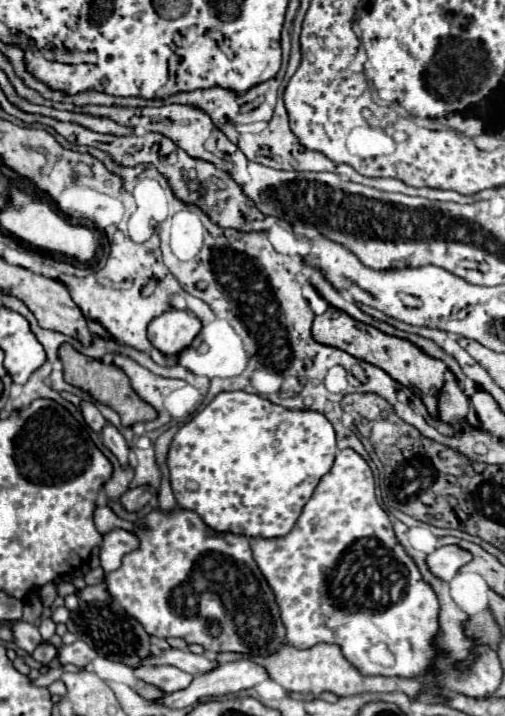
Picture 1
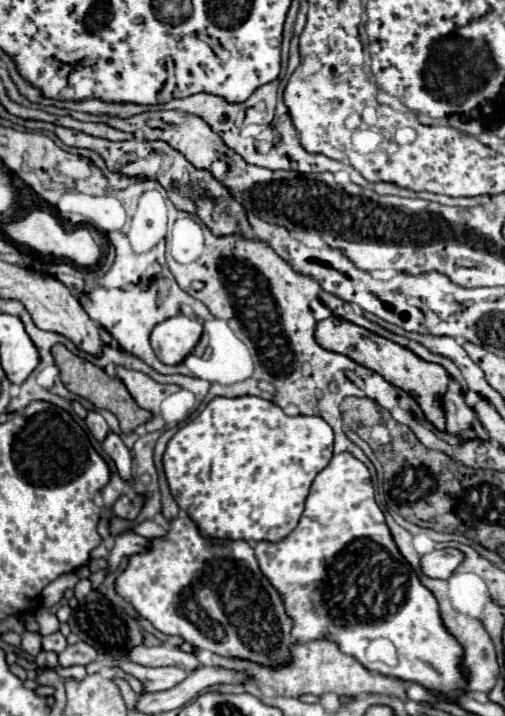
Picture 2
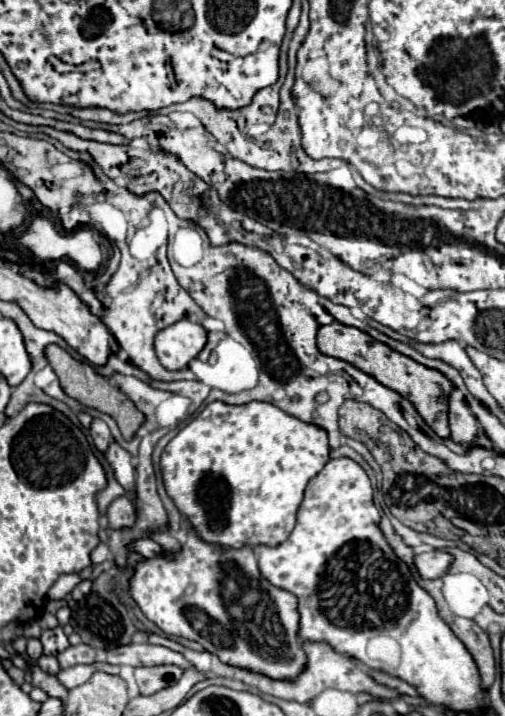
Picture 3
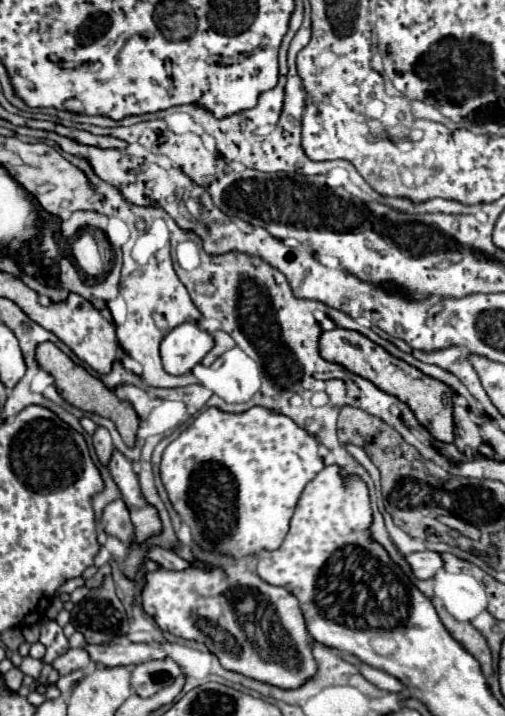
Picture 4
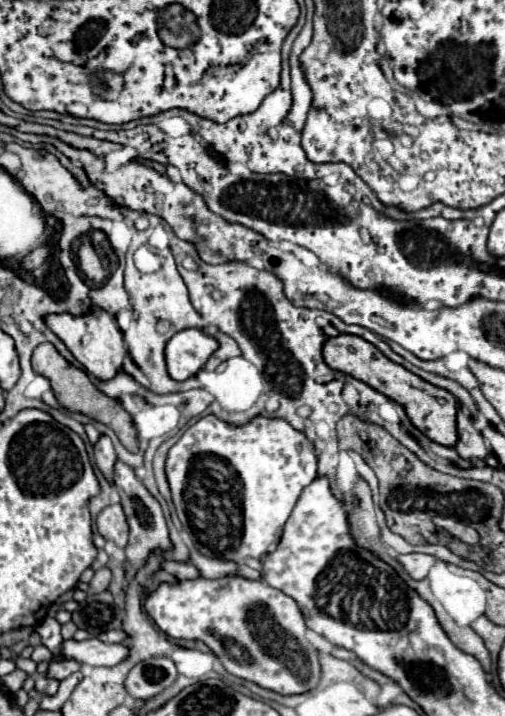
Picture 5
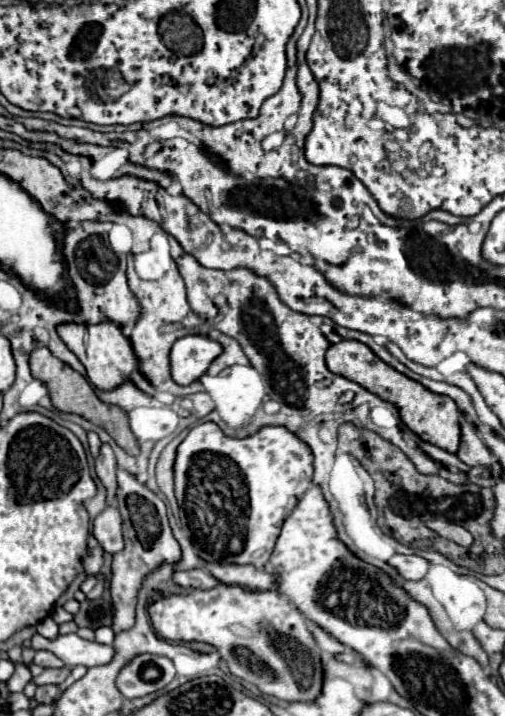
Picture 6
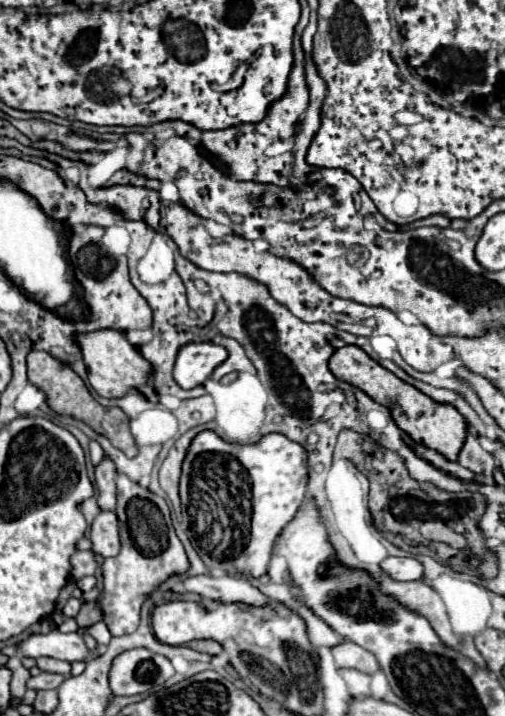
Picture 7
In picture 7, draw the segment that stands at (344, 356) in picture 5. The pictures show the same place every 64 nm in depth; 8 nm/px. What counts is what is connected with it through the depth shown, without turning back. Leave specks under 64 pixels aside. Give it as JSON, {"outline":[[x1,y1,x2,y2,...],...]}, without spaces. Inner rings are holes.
{"outline":[[348,344,348,346,342,346,342,348,334,350,334,354,328,360,328,366,330,366,330,372,336,378,340,378,340,380,344,380,344,382,360,388,362,392,366,392,378,404,388,406,392,410,392,418,396,420,396,424,406,434,410,434,412,440,420,440,428,448,434,448,440,454,444,454,448,460,456,460,460,448,464,446,466,420,460,416,460,412,452,404,434,402,430,396,422,394,414,386,402,382,390,370,382,368,360,346,354,346,354,344]]}

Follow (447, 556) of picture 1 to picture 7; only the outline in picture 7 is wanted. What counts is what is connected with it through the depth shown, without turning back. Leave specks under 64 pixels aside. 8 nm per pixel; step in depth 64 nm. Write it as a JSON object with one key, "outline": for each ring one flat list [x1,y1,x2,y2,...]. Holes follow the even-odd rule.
{"outline":[[390,556,380,564,394,580,420,580,424,576,422,564,416,558]]}

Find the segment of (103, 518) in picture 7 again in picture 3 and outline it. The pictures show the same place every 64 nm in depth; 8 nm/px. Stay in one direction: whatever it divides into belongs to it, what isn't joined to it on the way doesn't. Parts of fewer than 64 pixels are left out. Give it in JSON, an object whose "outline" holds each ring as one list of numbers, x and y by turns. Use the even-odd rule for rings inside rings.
{"outline":[[120,496,110,504,110,508,108,508,110,528,132,526,134,520,136,520,136,506,128,496]]}

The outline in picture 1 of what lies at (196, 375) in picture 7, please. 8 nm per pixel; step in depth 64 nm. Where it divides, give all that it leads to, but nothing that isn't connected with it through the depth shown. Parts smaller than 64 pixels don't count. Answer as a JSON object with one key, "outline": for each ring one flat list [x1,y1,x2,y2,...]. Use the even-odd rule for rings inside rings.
{"outline":[[170,308,148,324,148,338,166,356,176,356,192,344,200,328,202,324,192,312]]}

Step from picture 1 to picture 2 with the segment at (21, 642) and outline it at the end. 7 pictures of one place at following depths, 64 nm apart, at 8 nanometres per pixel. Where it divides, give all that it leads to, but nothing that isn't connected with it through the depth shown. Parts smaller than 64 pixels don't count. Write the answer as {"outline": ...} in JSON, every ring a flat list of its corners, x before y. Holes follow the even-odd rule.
{"outline":[[24,630,22,632,22,644,20,648,24,652,28,652,30,656,36,656,40,650,42,650,42,636,38,632,30,632,30,630]]}

